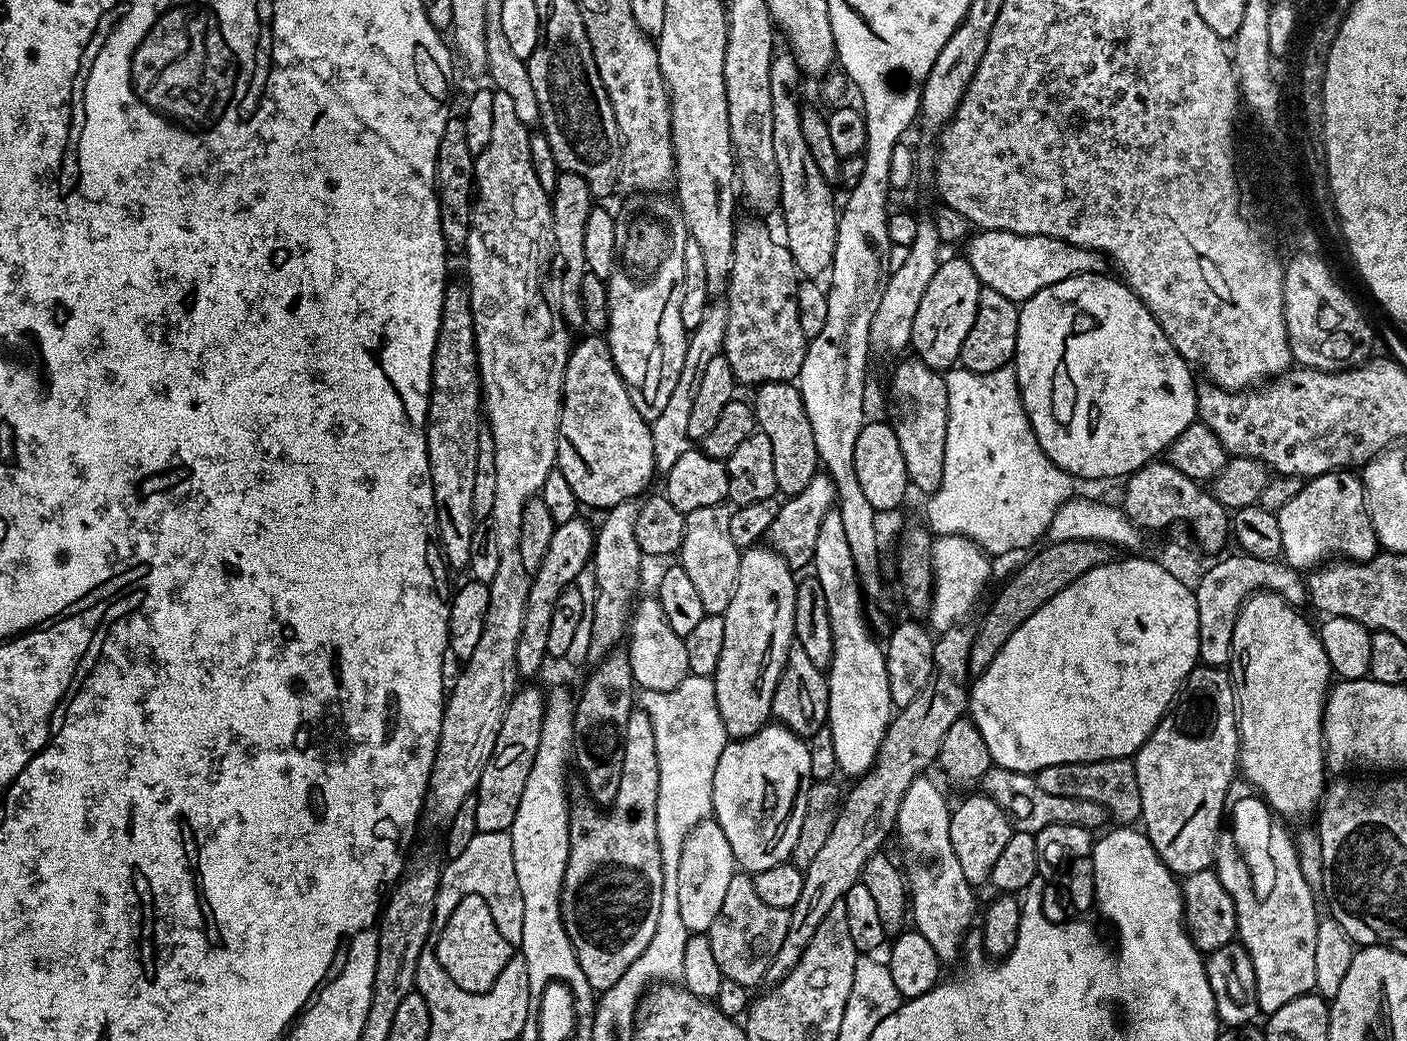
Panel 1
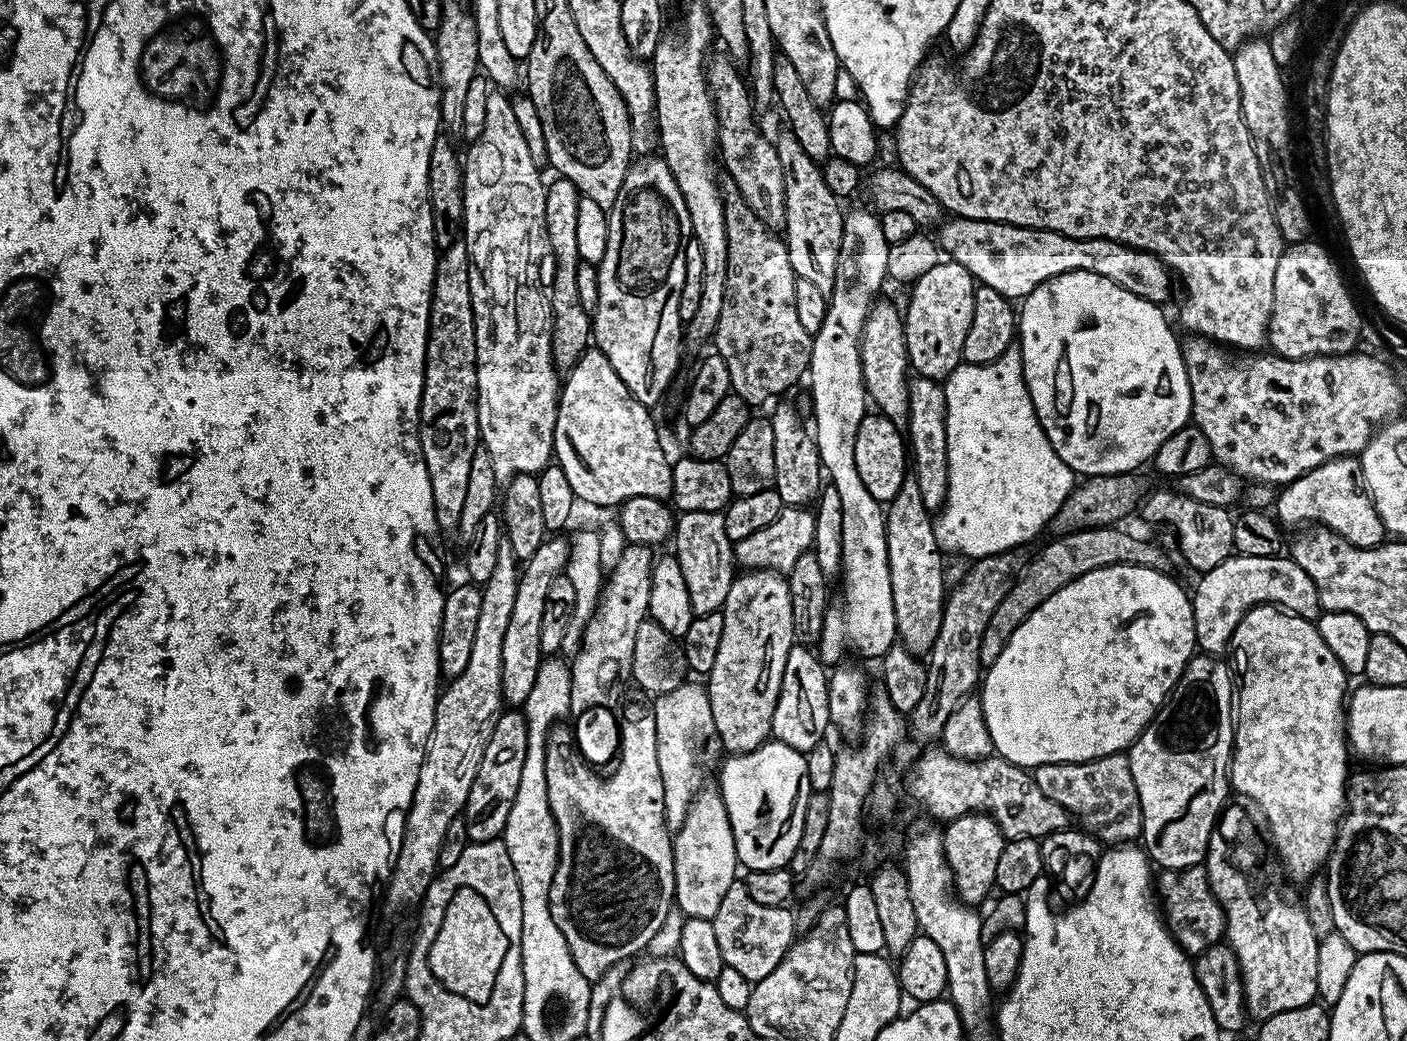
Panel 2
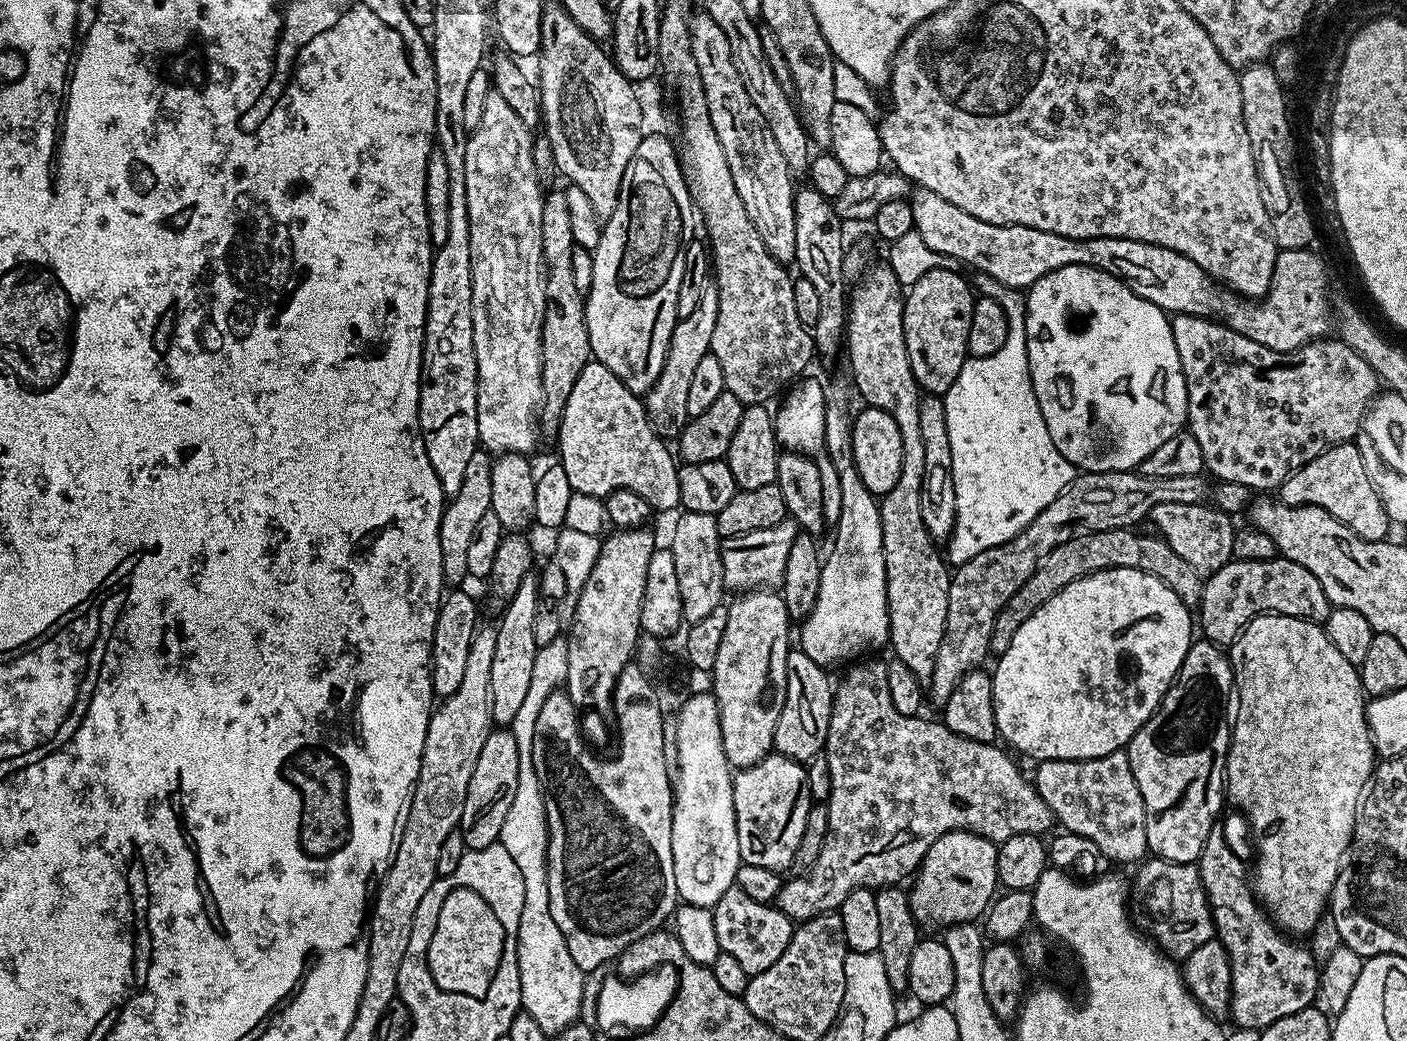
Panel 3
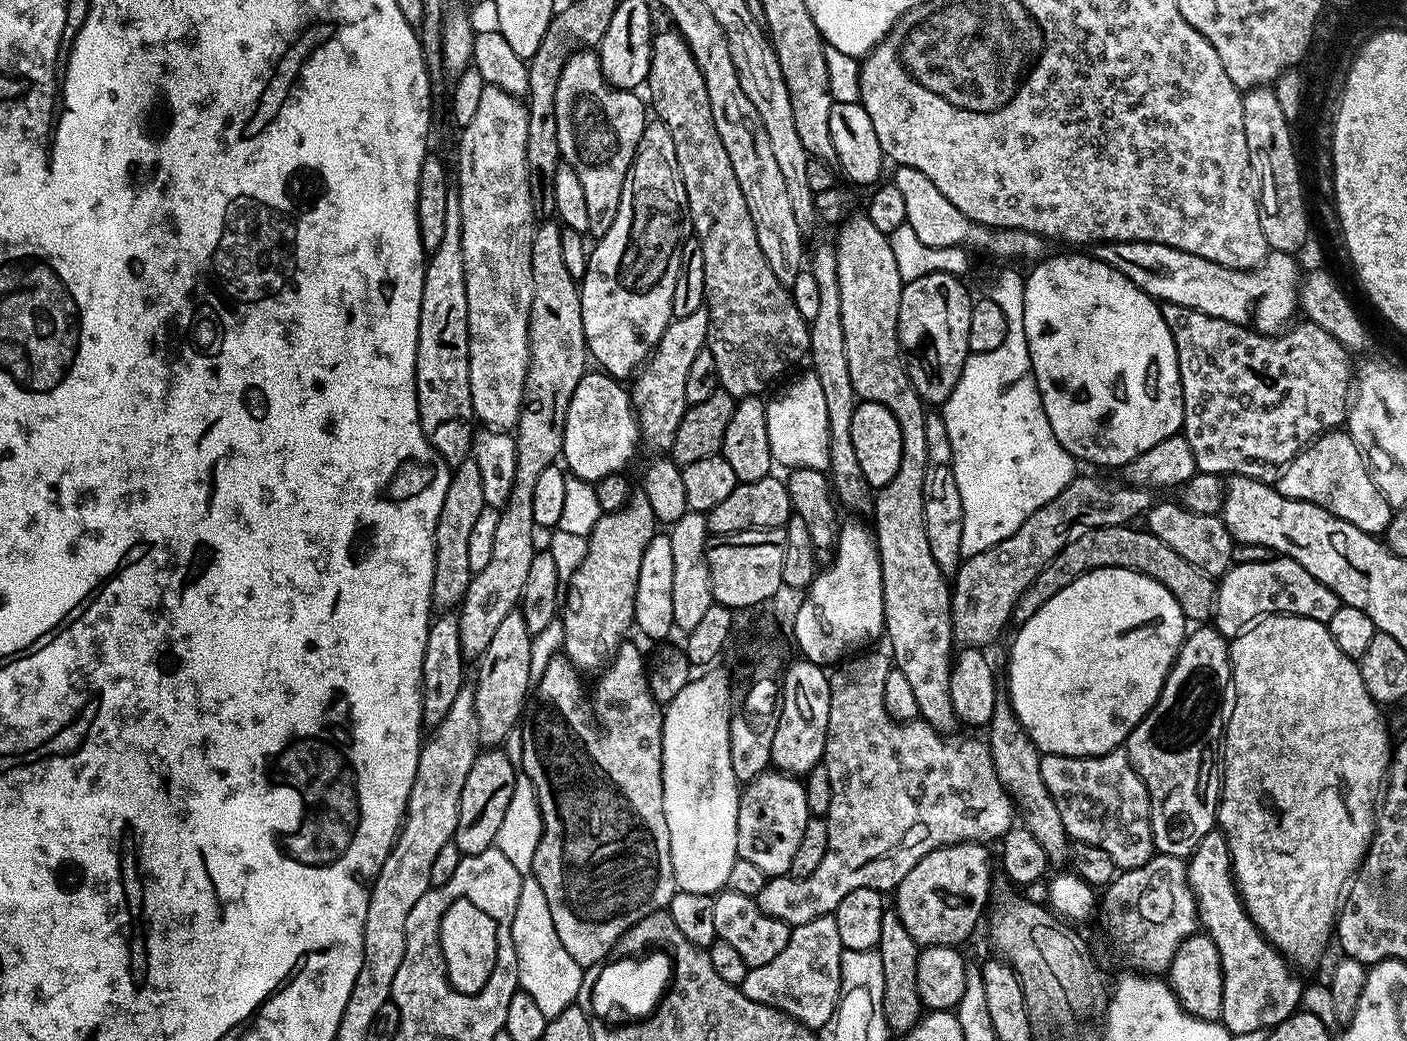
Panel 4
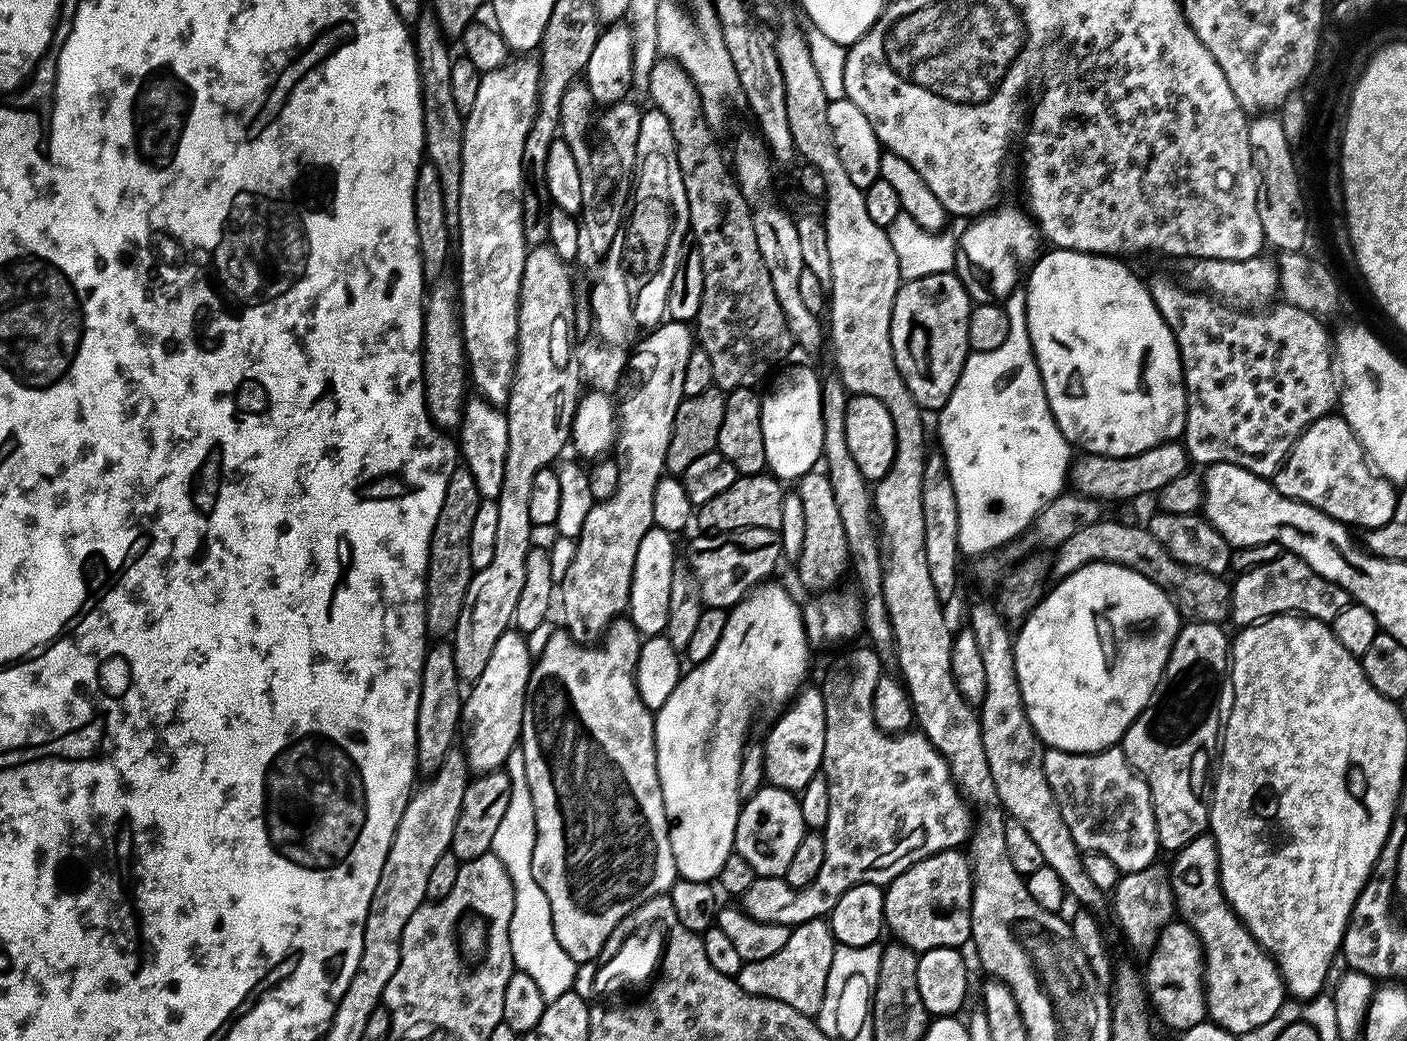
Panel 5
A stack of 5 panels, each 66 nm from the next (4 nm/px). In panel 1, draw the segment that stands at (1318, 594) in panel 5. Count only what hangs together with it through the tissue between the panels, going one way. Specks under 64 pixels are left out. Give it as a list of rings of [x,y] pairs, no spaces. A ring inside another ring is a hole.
[[[1243,554],[1225,555],[1216,565],[1205,567],[1204,577],[1198,584],[1198,654],[1199,663],[1210,668],[1227,665],[1232,650],[1232,631],[1244,601],[1253,592],[1277,592],[1287,604],[1300,606],[1309,599],[1306,580],[1297,569],[1280,560],[1263,560]]]

